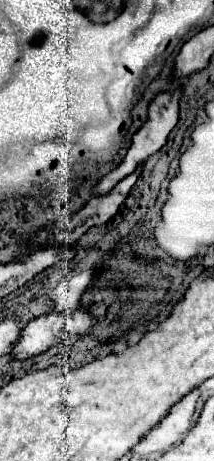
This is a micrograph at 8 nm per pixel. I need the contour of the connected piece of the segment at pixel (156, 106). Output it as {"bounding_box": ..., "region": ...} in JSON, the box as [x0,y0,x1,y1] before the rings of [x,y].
{"bounding_box":[91,91,181,197],"region":[[[165,91],[165,93],[159,93],[159,95],[153,99],[153,103],[149,105],[149,119],[147,119],[147,121],[141,125],[141,129],[131,137],[131,147],[127,149],[123,161],[121,161],[113,171],[109,171],[107,175],[103,175],[103,177],[93,185],[93,191],[91,191],[93,197],[101,197],[103,193],[111,191],[111,189],[117,185],[119,179],[131,175],[141,163],[145,163],[153,153],[157,153],[157,151],[165,145],[167,135],[171,133],[171,129],[177,125],[177,119],[179,119],[179,97],[181,97],[179,91]]]}

